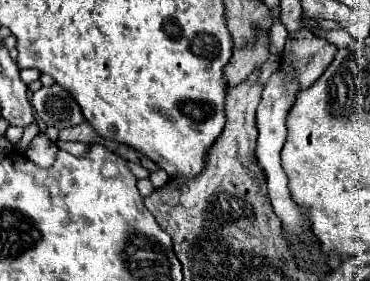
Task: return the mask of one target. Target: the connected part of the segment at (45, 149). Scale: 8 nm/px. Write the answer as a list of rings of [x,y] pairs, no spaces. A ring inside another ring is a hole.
[[[38,134],[32,142],[30,142],[30,148],[26,152],[26,156],[40,168],[50,168],[56,160],[56,152],[58,152],[58,146],[52,144],[44,134]]]

